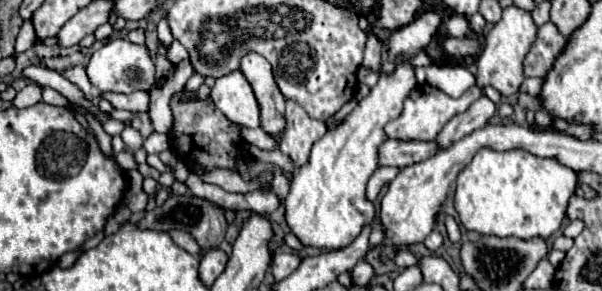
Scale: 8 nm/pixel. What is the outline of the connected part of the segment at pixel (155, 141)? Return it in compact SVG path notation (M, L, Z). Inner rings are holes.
M152 133L152 135L144 141L142 149L134 153L134 157L136 157L136 161L138 161L138 163L146 163L146 157L148 157L150 153L156 153L156 155L158 155L158 153L162 153L162 151L170 149L170 147L172 147L172 139L170 139L170 135Z

